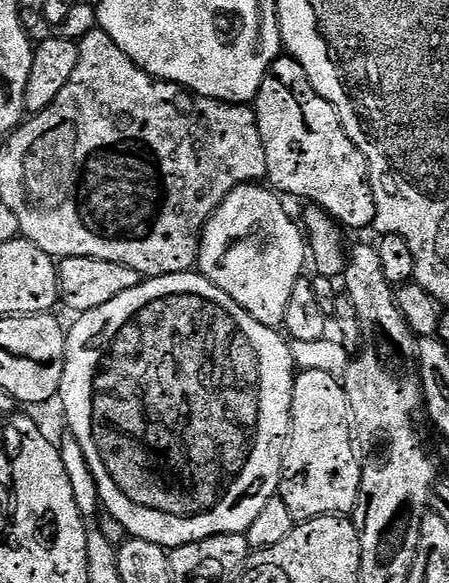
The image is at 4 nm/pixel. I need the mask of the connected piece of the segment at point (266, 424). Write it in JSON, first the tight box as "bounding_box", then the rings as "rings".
{"bounding_box":[60,273,296,549],"rings":[[[201,273],[155,275],[139,282],[137,287],[128,289],[128,293],[120,293],[120,297],[112,297],[112,301],[108,301],[108,305],[100,305],[100,309],[81,312],[75,319],[78,320],[72,325],[69,324],[66,336],[66,364],[62,374],[60,400],[62,399],[62,411],[66,414],[66,423],[70,426],[67,427],[69,434],[74,436],[74,440],[78,442],[80,449],[84,449],[88,469],[92,471],[92,477],[98,483],[98,497],[105,514],[110,515],[116,521],[120,521],[120,525],[124,525],[127,536],[152,541],[167,549],[183,547],[189,543],[201,543],[202,540],[213,535],[241,535],[245,533],[252,525],[252,521],[256,521],[260,509],[264,509],[264,505],[268,505],[268,501],[279,494],[278,483],[282,479],[282,454],[286,452],[286,440],[290,438],[290,406],[292,405],[292,393],[294,392],[294,380],[296,378],[296,364],[294,354],[290,352],[290,343],[287,340],[282,340],[275,328],[260,325],[260,321],[256,321],[256,317],[252,317],[243,307],[236,305],[236,301],[232,301],[232,297],[228,297],[228,293],[221,291],[216,284],[211,283]]]}

